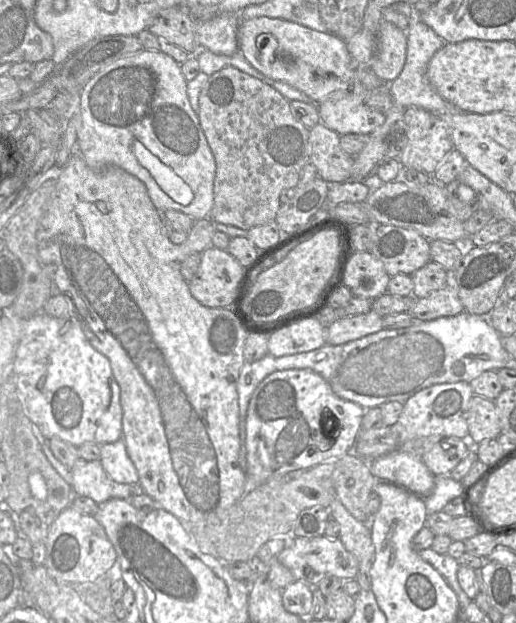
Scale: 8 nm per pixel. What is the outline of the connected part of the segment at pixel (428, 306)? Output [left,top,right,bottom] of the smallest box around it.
[408,285,464,321]

